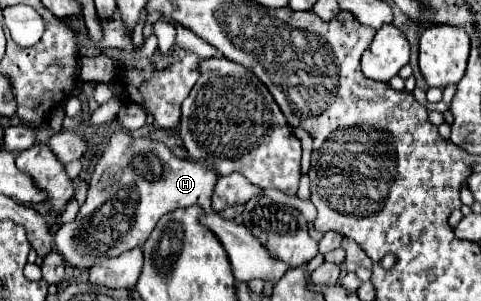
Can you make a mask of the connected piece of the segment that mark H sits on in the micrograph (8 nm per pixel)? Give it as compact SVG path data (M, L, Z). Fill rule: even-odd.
M115 131L95 165L85 205L79 209L73 223L59 227L55 245L77 269L89 269L101 257L119 257L121 253L143 245L157 221L175 209L199 205L205 213L213 211L211 195L217 177L217 171L199 161L173 155L173 151L159 141L133 139L123 131ZM107 203L111 203L109 209L101 211L107 213L107 219L89 219Z

